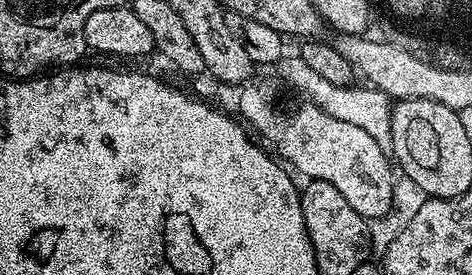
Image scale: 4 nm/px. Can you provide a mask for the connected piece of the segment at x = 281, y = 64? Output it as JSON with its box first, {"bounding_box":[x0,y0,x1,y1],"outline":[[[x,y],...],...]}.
{"bounding_box":[276,54,392,148],"outline":[[[283,54],[276,64],[278,75],[286,83],[291,83],[298,91],[303,91],[305,98],[313,102],[326,114],[331,114],[337,120],[348,121],[357,128],[366,129],[369,136],[374,137],[383,148],[389,148],[392,141],[392,121],[390,120],[390,109],[392,100],[383,91],[377,91],[373,85],[351,85],[341,87],[331,85],[325,77],[318,76],[314,70],[302,60],[301,54]]]}

